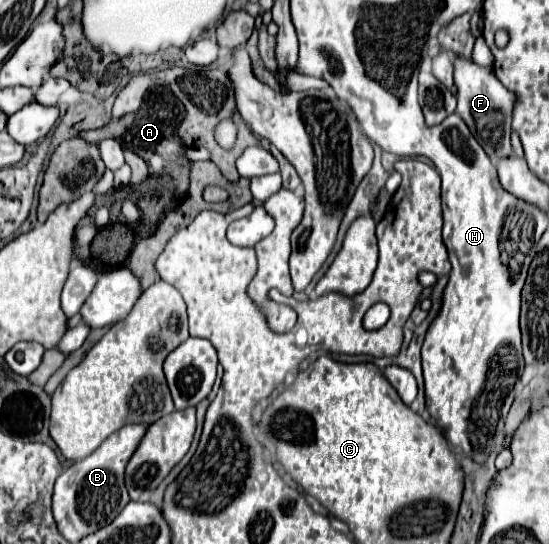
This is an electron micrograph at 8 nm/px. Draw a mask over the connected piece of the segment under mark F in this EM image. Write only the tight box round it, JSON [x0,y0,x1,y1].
[453,55,517,161]

